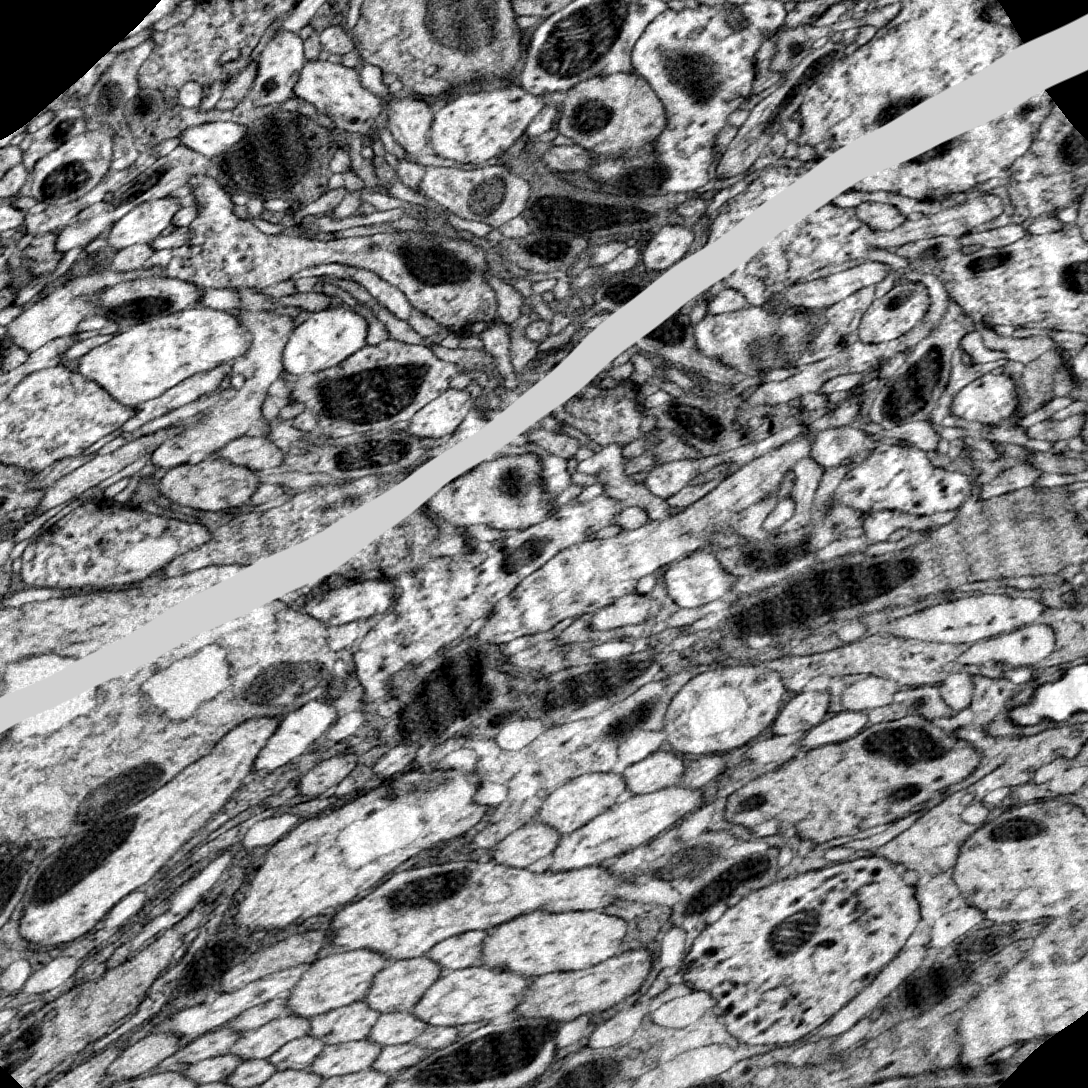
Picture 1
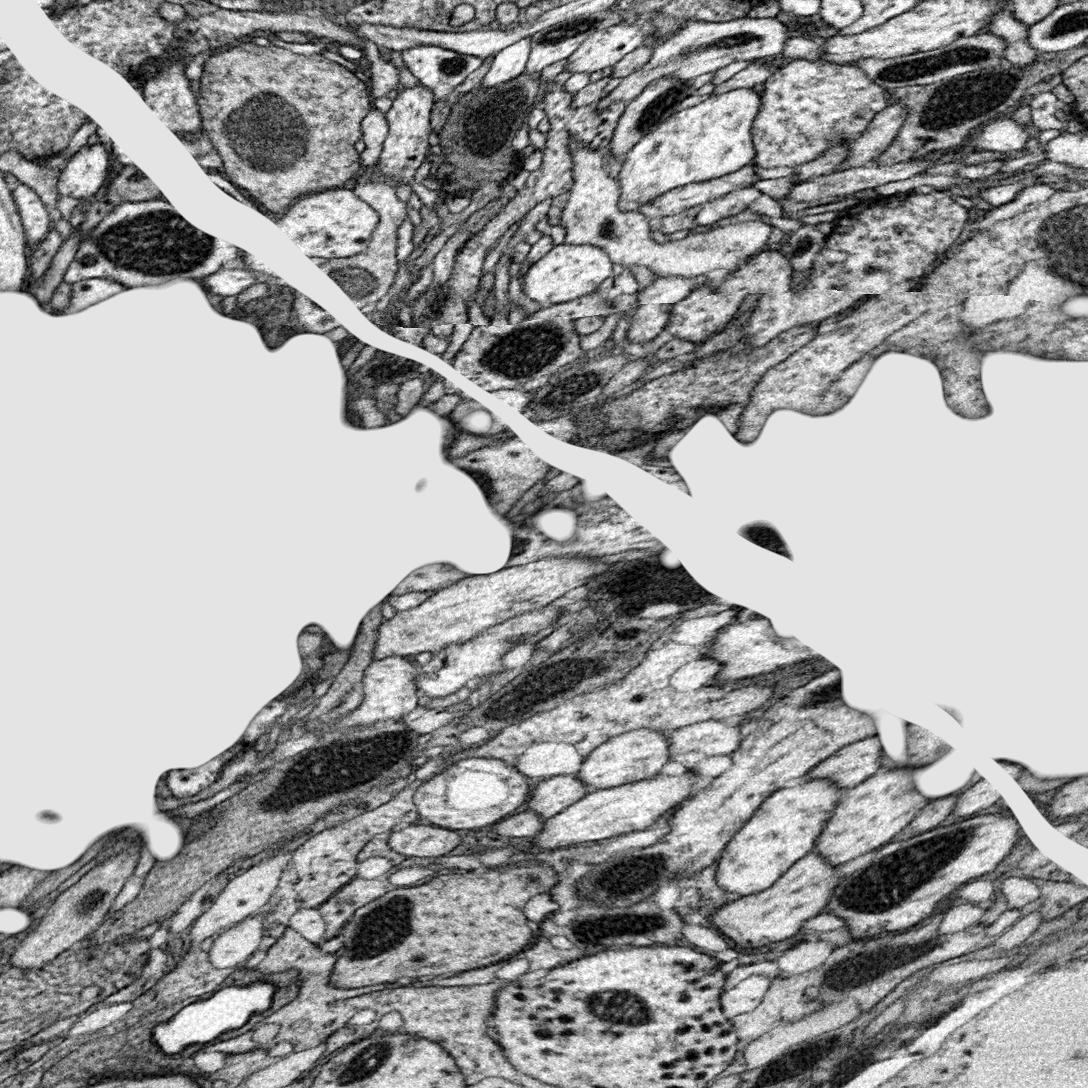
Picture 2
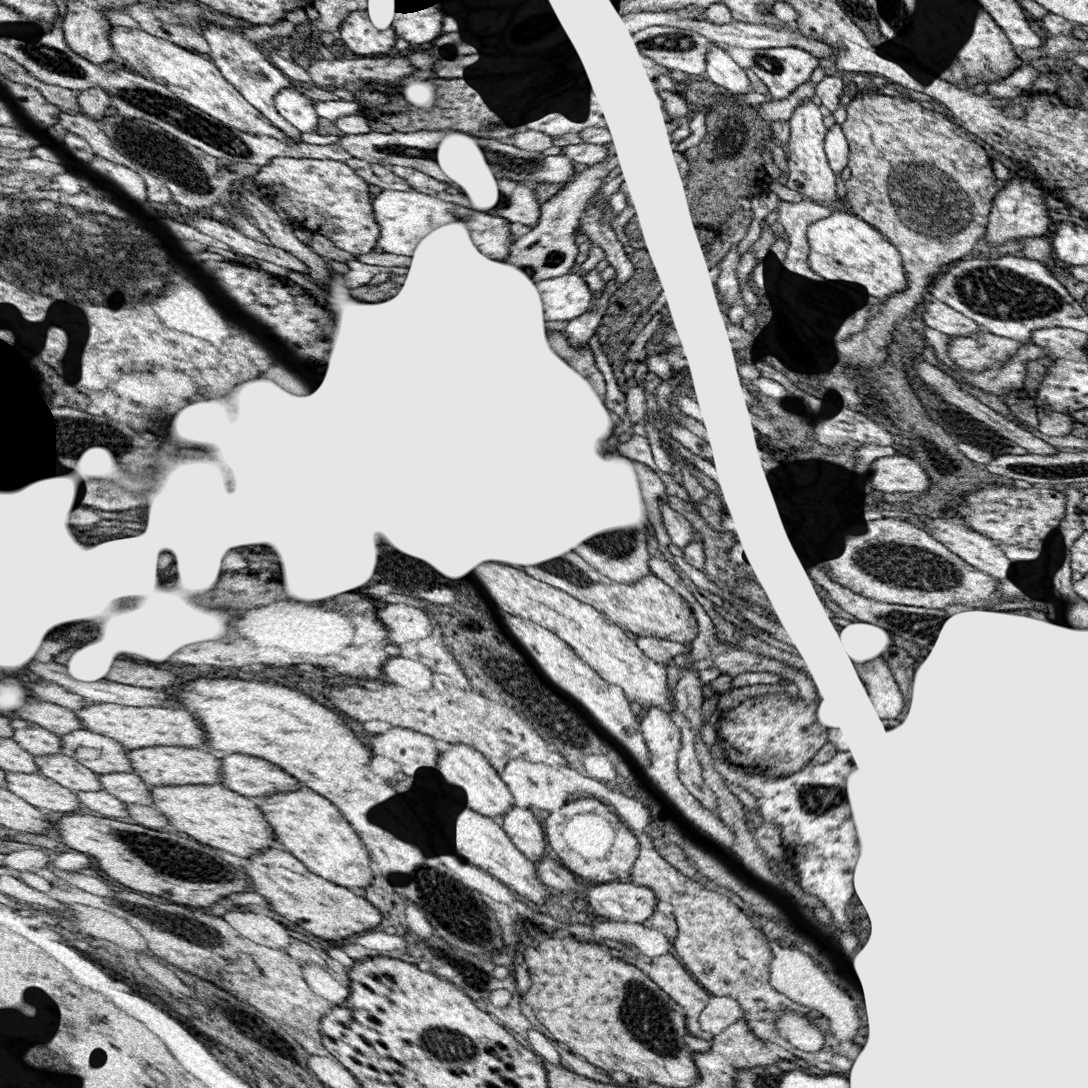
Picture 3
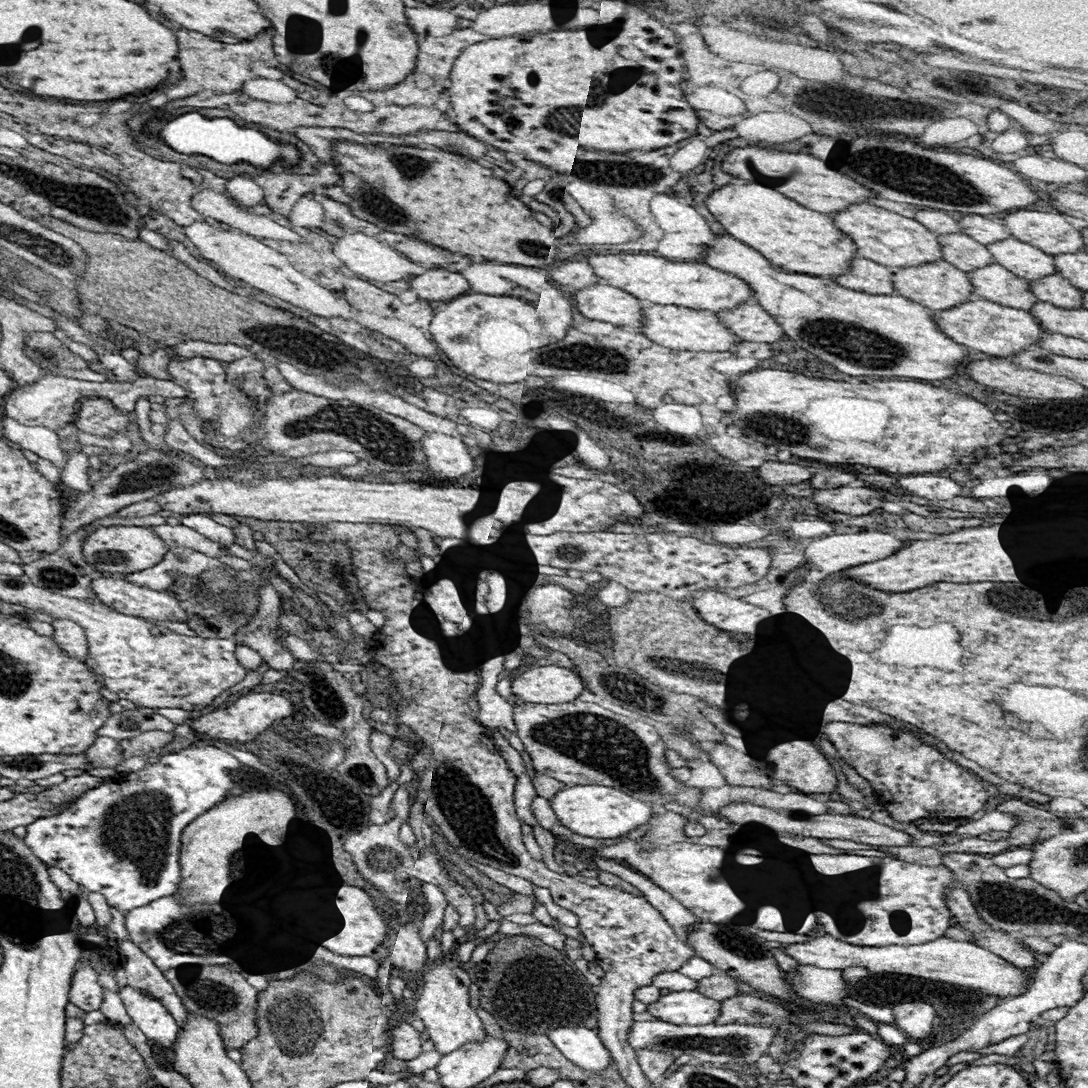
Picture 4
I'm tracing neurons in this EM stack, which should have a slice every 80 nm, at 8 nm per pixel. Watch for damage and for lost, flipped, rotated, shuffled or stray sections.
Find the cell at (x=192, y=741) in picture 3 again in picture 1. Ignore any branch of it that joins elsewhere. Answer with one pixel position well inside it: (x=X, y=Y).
(x=341, y=979)

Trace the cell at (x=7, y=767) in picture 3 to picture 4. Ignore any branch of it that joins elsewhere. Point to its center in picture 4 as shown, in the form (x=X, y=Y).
(x=1083, y=271)

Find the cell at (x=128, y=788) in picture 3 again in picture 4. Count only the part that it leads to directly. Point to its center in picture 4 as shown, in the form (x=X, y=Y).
(x=963, y=252)

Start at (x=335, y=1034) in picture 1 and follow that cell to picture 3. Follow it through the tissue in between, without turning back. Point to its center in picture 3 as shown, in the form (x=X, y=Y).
(x=105, y=755)

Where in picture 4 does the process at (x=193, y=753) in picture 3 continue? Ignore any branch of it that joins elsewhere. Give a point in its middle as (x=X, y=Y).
(x=935, y=285)

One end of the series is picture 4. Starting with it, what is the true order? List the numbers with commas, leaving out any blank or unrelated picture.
4, 1, 2, 3

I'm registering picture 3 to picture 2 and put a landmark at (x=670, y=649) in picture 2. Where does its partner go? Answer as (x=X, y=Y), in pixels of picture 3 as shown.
(x=437, y=645)

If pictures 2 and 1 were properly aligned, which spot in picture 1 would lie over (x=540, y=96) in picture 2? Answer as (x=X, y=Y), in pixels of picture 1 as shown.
(x=227, y=190)

